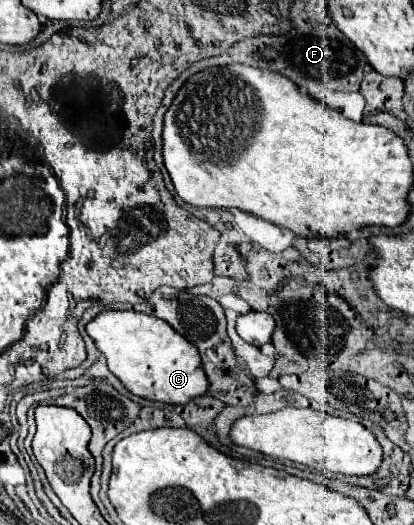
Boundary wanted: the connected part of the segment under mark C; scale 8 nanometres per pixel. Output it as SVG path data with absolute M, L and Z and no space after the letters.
M103 311L87 323L87 333L107 357L111 373L117 375L137 397L185 405L189 399L201 397L209 391L209 379L203 371L197 347L173 331L169 323L153 315L137 311Z

